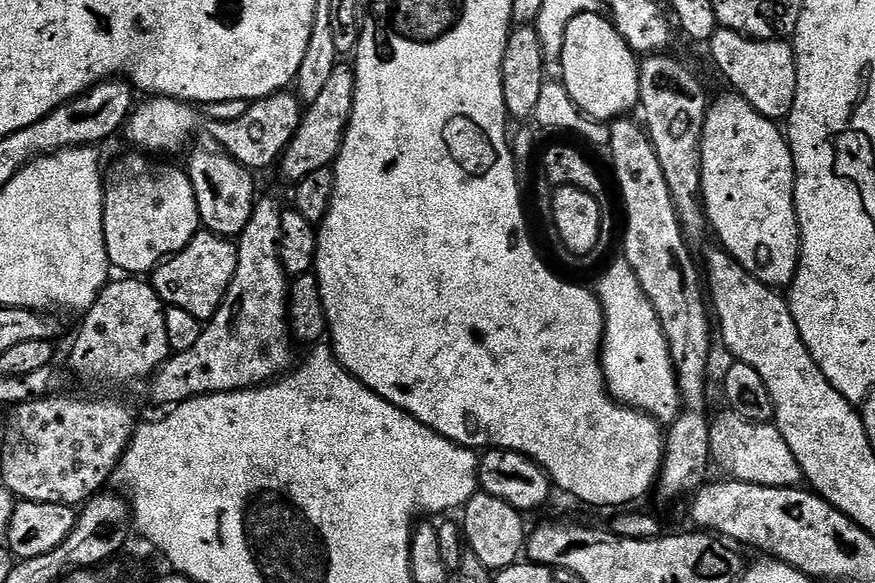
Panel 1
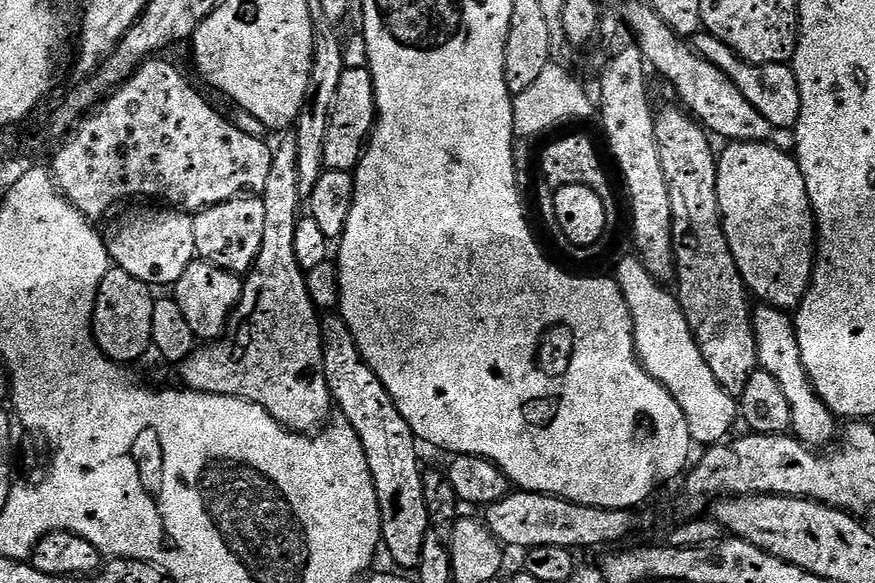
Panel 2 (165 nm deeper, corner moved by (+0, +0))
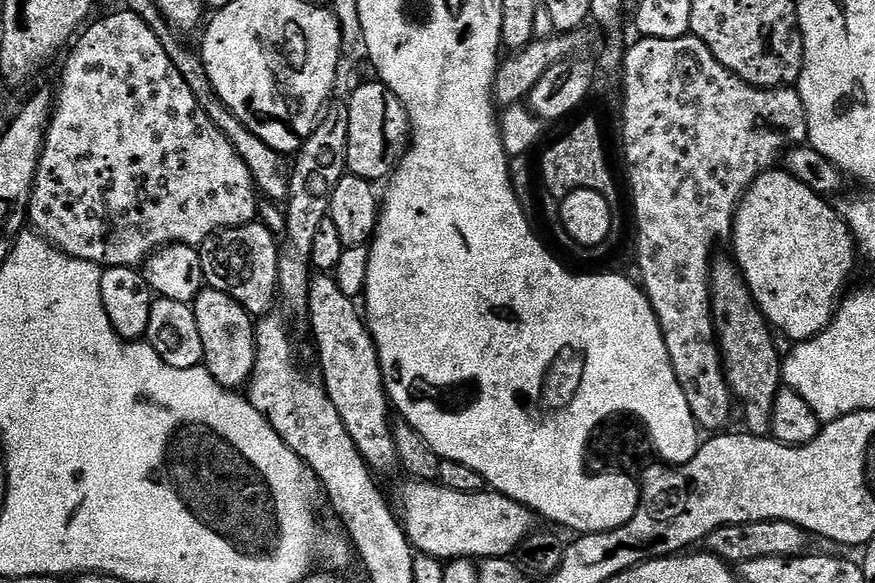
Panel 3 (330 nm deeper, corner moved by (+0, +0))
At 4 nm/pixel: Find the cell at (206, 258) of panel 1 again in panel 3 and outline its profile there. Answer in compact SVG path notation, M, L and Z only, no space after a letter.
M207 286L201 288L190 307L198 322L198 334L202 334L203 367L223 388L243 389L252 377L256 361L256 324L253 317L234 302L230 294L222 294L222 290Z

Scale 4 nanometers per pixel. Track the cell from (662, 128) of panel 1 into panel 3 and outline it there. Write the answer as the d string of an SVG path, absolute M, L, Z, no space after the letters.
M713 259L710 287L720 361L733 397L739 407L744 407L743 427L751 436L768 436L772 431L774 398L782 387L782 352L776 349L777 337L744 283L744 273L735 259Z

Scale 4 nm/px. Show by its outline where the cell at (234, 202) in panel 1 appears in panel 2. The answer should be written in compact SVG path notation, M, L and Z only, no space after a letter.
M256 194L227 200L212 208L202 208L194 216L194 238L197 257L227 272L247 274L251 272L262 250L262 238L266 231L266 206Z

